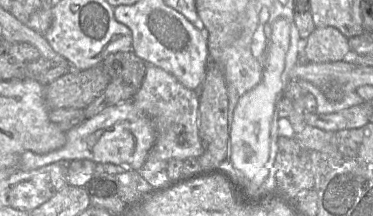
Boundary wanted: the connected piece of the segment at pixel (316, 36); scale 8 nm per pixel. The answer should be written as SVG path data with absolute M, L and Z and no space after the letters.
M332 26L316 27L307 38L305 56L313 63L344 60L350 51L349 39Z

